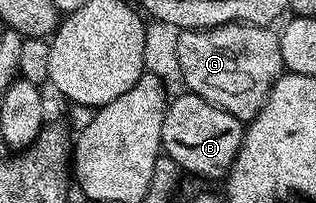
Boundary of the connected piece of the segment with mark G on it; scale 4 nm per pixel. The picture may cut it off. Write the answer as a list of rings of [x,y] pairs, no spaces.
[[[225,22],[222,26],[208,26],[206,28],[198,28],[196,30],[178,31],[179,39],[175,42],[175,58],[179,61],[179,74],[183,77],[183,82],[190,93],[201,96],[205,100],[209,100],[209,104],[220,106],[225,112],[229,112],[233,116],[237,116],[240,120],[250,120],[258,114],[260,107],[263,106],[264,100],[267,98],[268,91],[271,90],[272,83],[284,71],[284,64],[281,60],[281,44],[279,43],[278,33],[274,29],[265,26],[253,26],[250,22]]]

